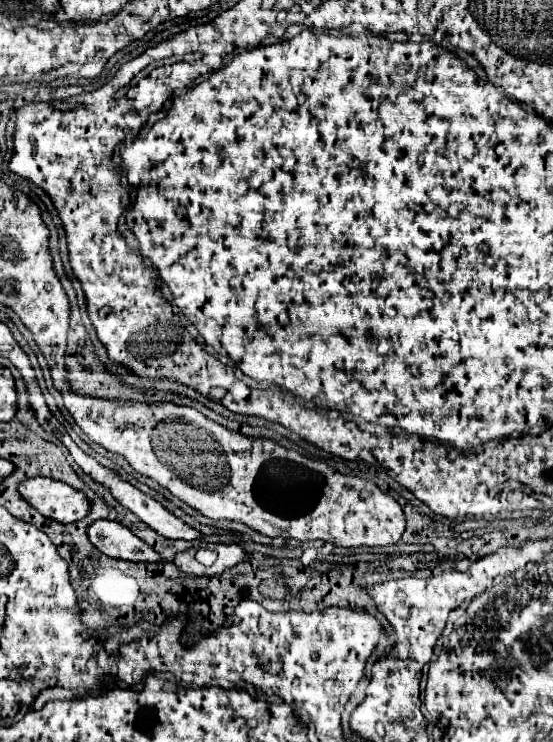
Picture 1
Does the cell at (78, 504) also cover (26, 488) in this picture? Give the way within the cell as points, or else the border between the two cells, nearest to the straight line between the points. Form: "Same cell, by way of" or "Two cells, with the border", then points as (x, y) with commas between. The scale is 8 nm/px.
Same cell, by way of (53, 492)

